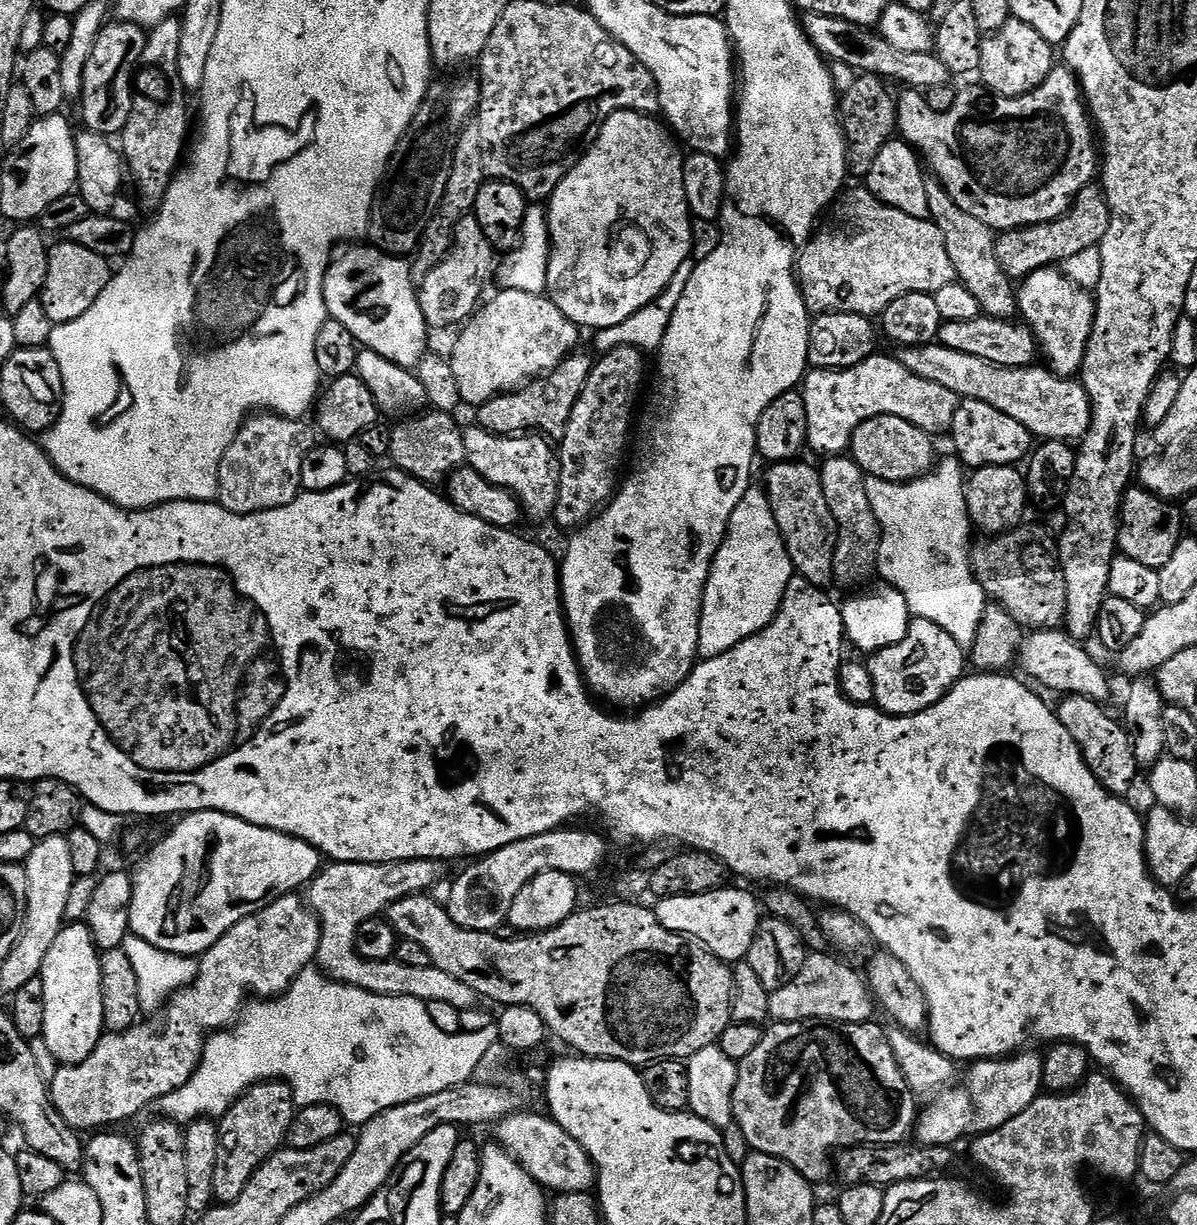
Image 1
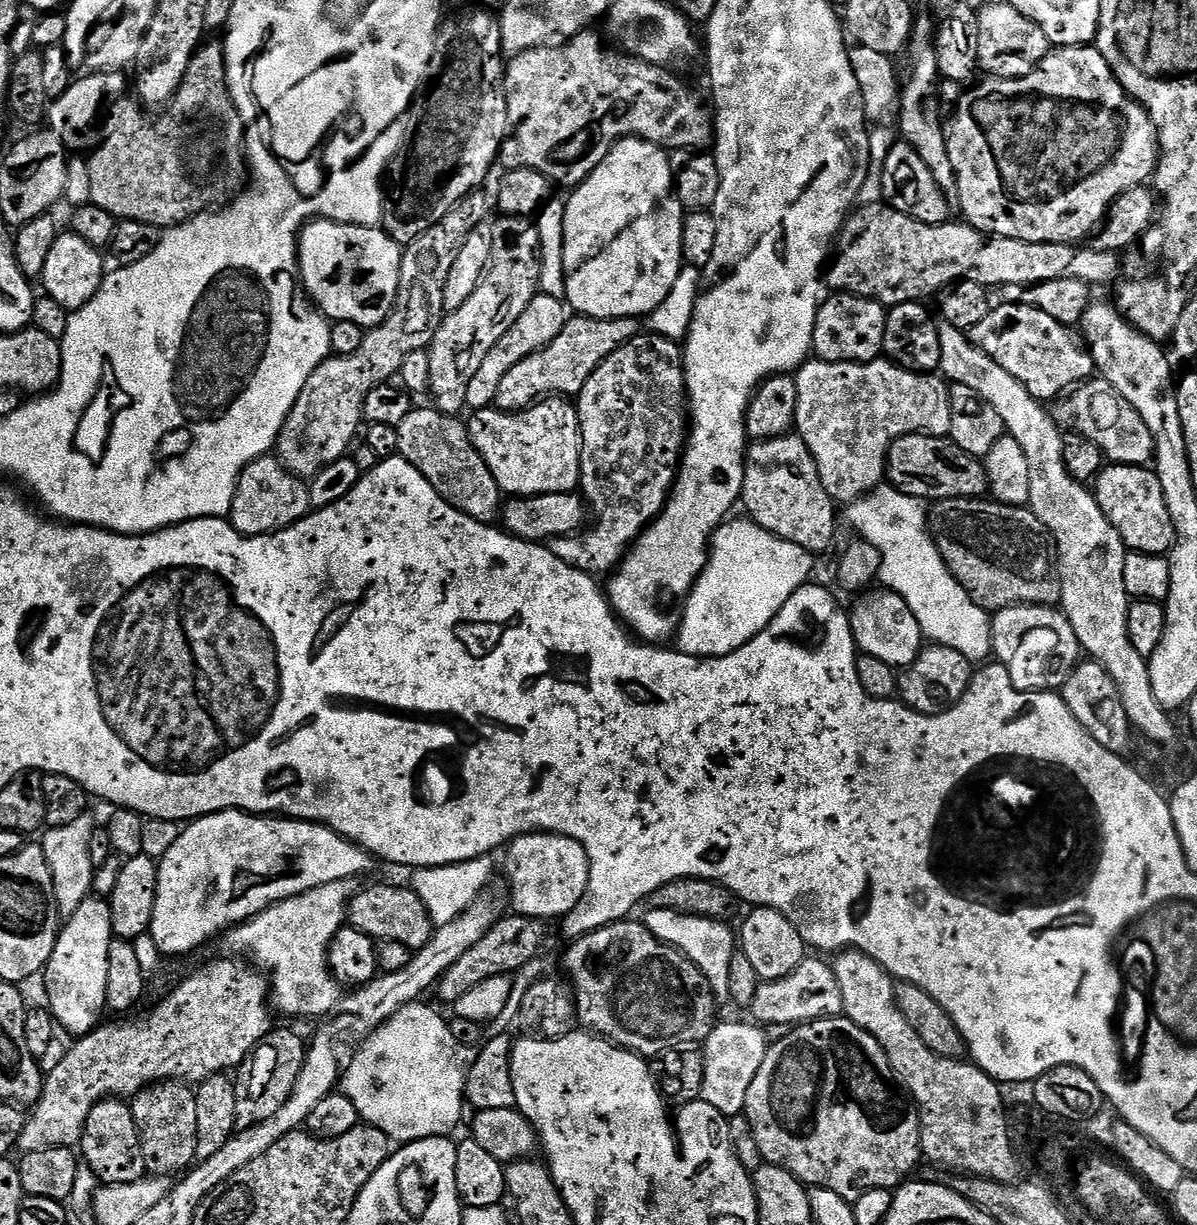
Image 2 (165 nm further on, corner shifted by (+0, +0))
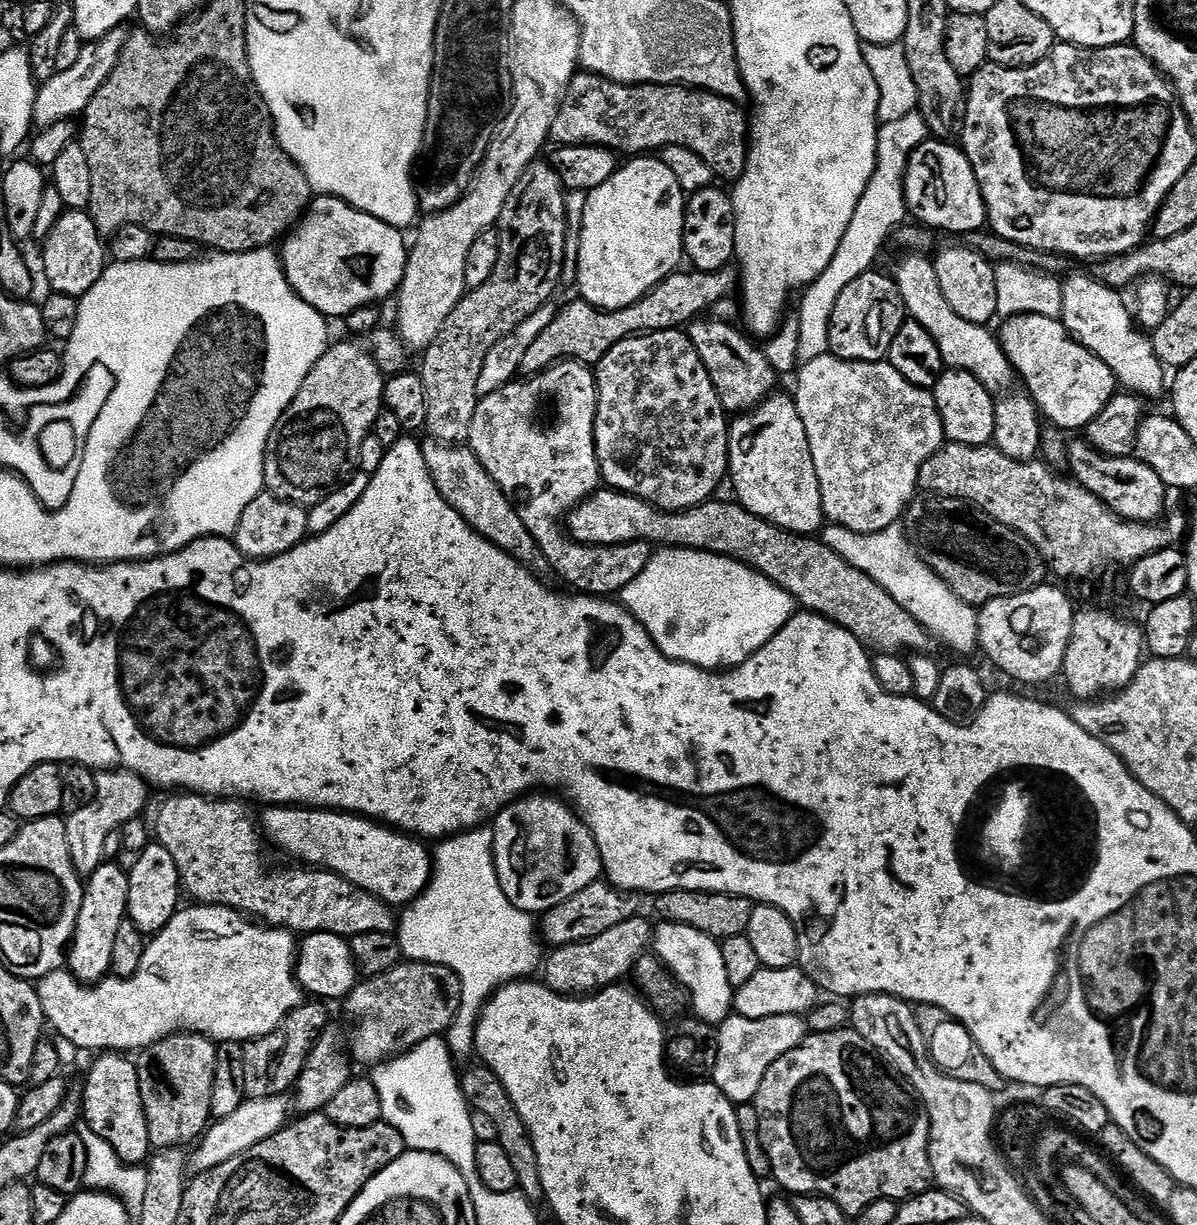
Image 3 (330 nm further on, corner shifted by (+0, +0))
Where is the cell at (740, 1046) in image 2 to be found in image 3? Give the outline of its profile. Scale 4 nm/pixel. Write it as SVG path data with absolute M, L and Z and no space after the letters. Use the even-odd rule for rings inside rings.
M731 1015L719 1025L716 1041L718 1042L718 1062L710 1077L711 1083L729 1094L748 1092L754 1094L766 1078L766 1070L782 1058L792 1048L797 1048L806 1035L804 1016L771 1016L770 1018L742 1018Z

